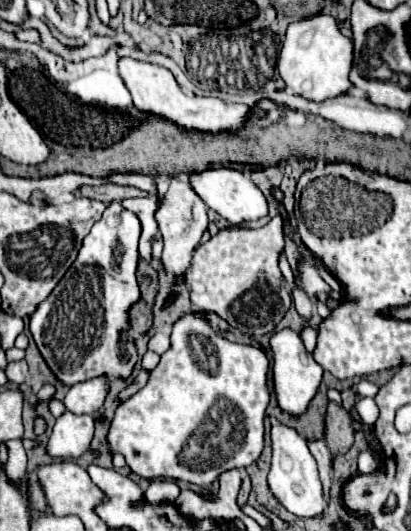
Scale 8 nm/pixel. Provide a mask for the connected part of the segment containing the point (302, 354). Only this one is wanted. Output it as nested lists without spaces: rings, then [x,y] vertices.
[[[280,330],[274,332],[272,340],[272,356],[274,356],[274,364],[272,364],[272,374],[274,374],[274,392],[278,396],[278,404],[284,412],[288,412],[290,416],[300,416],[308,410],[312,398],[318,392],[318,386],[322,382],[322,366],[312,358],[312,354],[306,352],[300,336],[294,330]]]

